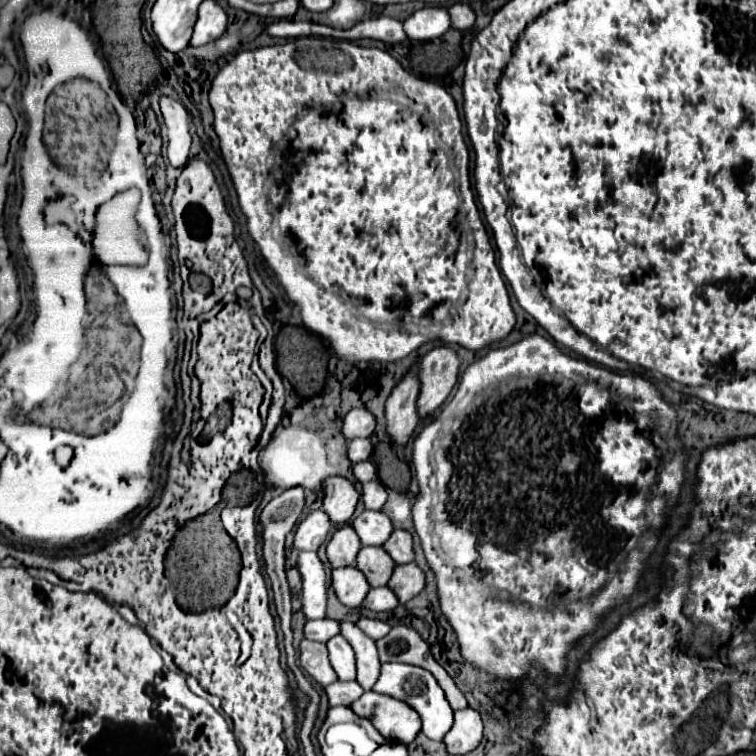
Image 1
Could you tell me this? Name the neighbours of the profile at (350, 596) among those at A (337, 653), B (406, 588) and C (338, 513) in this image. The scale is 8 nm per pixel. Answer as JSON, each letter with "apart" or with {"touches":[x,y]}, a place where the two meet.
{"A":"apart","B":"apart","C":"apart"}

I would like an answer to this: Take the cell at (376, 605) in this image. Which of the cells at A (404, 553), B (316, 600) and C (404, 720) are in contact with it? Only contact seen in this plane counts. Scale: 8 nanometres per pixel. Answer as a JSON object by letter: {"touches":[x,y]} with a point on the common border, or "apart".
{"A":"apart","B":"apart","C":"apart"}

